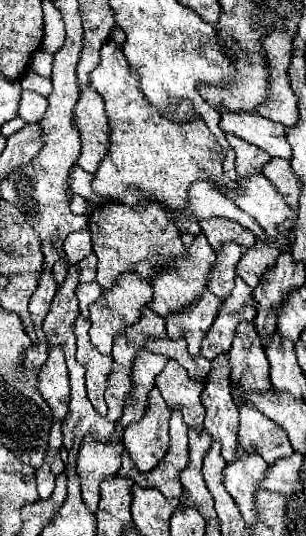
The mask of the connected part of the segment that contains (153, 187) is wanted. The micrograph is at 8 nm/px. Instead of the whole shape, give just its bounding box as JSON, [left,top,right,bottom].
[90,39,238,217]

